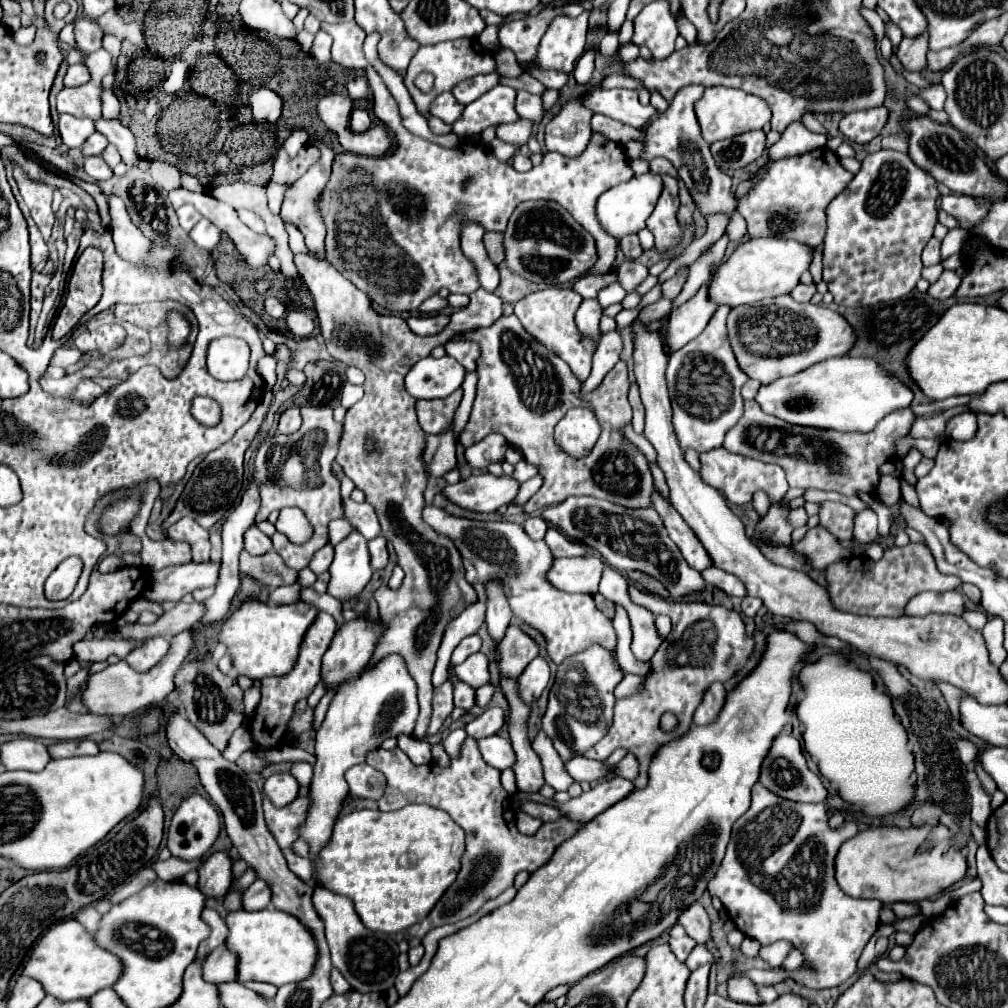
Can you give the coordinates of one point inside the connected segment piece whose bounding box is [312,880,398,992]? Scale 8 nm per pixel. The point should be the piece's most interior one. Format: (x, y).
(362, 956)

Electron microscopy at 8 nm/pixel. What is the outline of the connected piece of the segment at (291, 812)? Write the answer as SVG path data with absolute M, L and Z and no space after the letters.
M308 796L296 798L296 802L288 804L284 808L274 808L268 800L264 800L266 826L282 848L288 848L296 840L296 828L304 820L306 808L308 808Z

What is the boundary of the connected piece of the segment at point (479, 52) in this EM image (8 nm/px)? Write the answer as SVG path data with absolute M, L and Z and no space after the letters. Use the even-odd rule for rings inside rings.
M460 38L460 40L446 41L444 44L436 44L436 46L420 46L420 50L416 52L416 56L412 58L410 66L408 66L408 72L404 76L404 84L406 88L410 90L410 96L418 108L418 112L428 117L430 115L429 107L440 93L451 91L458 83L466 80L466 78L472 78L472 76L478 76L478 74L488 74L496 70L496 60L492 56L490 50L486 50L476 38ZM420 72L432 72L434 74L434 88L428 92L428 94L422 94L416 86L414 86L414 78L420 74Z

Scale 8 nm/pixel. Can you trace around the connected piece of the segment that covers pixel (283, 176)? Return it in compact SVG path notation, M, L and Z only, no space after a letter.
M304 146L296 156L288 156L286 152L280 152L274 160L274 180L276 182L288 182L294 184L306 170L320 158L320 152L314 146Z

